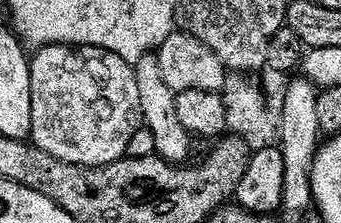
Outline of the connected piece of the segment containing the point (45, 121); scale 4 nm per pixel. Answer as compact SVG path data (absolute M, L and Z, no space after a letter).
M41 47L30 62L33 97L30 139L42 153L79 167L105 167L127 156L130 137L142 126L138 77L133 64L97 47Z

